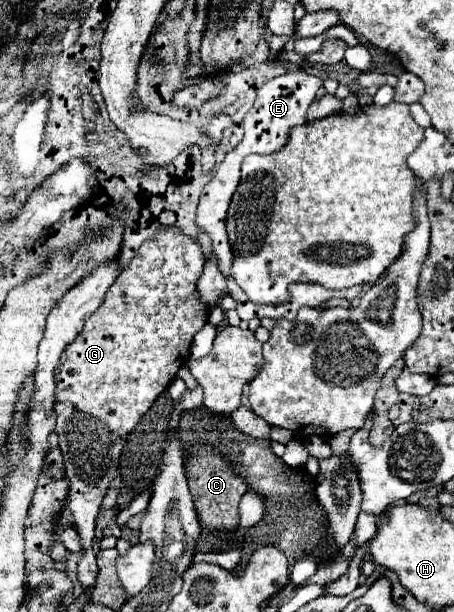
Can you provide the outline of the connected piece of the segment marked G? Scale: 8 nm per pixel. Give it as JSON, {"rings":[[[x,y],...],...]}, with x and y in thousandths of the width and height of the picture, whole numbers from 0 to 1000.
{"rings":[[[392,373],[348,376],[339,386],[313,395],[286,435],[269,441],[256,461],[238,471],[229,493],[211,510],[185,523],[185,536],[154,559],[123,601],[123,709],[141,745],[145,781],[154,788],[159,817],[150,824],[163,846],[163,863],[176,873],[181,912],[172,918],[172,951],[185,967],[211,954],[211,905],[203,902],[207,882],[207,850],[220,833],[220,820],[233,810],[233,797],[260,771],[264,739],[273,729],[273,712],[291,706],[313,676],[335,663],[335,657],[370,634],[388,608],[405,598],[405,582],[419,578],[427,546],[454,529],[463,503],[441,493],[432,461],[445,448],[449,418],[432,389],[401,382]]]}

